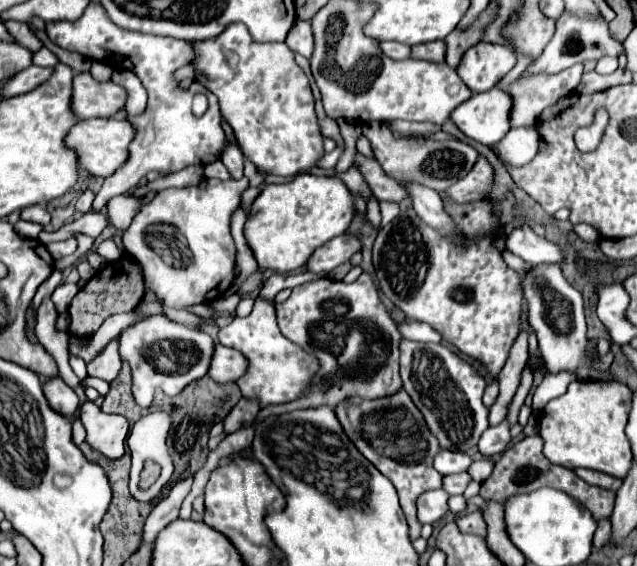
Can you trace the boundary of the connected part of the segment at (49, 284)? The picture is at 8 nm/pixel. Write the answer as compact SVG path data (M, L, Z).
M54 269L48 279L46 279L38 288L35 297L32 301L32 307L34 306L35 311L38 309L42 300L47 296L51 295L53 291L60 285L62 281L62 273Z

